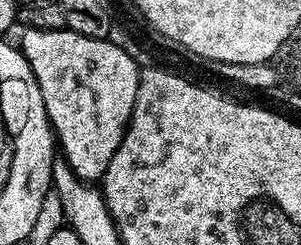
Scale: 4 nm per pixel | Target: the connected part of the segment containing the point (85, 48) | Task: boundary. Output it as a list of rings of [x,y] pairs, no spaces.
[[[28,28],[23,32],[18,46],[42,92],[48,123],[52,126],[59,153],[60,150],[64,153],[61,154],[63,161],[89,184],[103,179],[128,129],[141,67],[123,48],[102,38],[82,36],[67,28]]]

